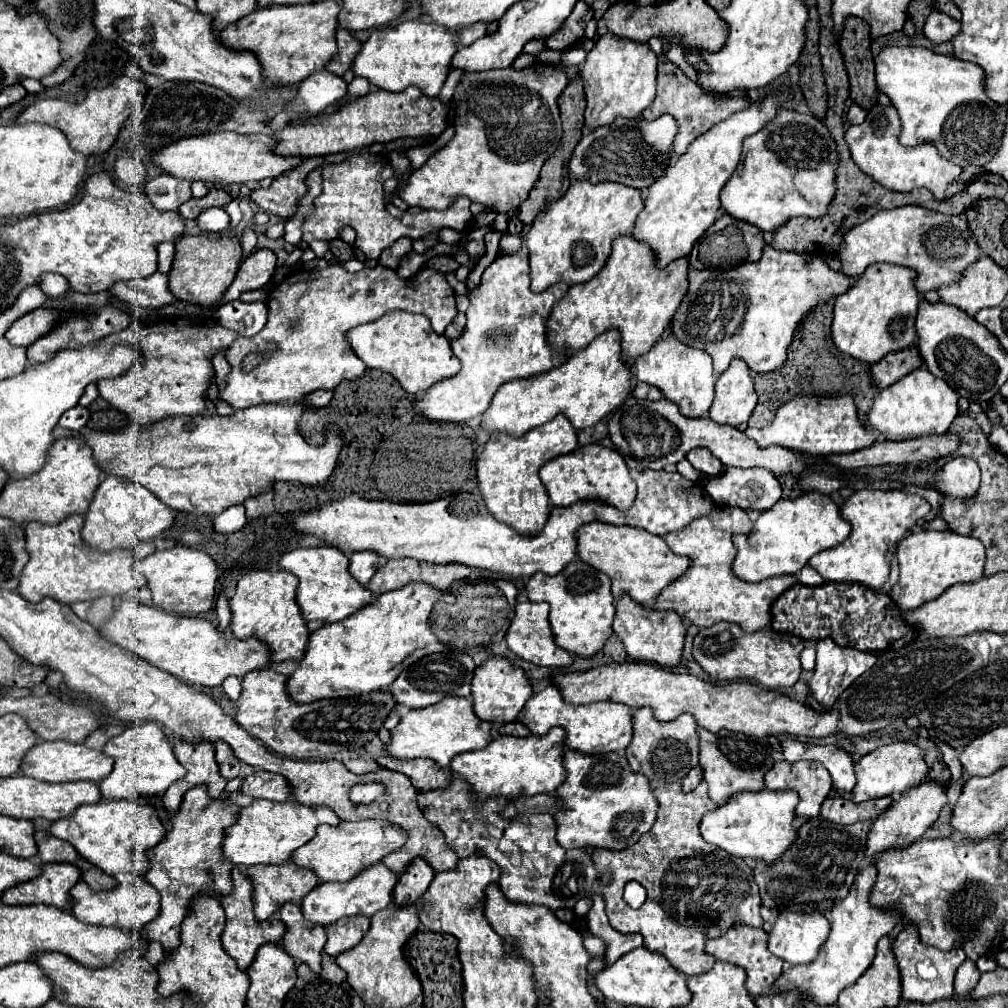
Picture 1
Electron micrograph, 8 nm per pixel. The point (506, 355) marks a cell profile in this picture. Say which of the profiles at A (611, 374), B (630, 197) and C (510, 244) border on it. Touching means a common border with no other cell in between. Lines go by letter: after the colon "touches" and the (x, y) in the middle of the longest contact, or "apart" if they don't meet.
A: touches (521, 378)
B: touches (530, 278)
C: touches (511, 251)

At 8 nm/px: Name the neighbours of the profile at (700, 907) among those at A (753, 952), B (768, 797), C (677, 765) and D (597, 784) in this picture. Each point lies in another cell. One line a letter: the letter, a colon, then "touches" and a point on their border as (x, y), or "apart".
A: touches (740, 923)
B: touches (714, 844)
C: touches (666, 784)
D: touches (640, 836)

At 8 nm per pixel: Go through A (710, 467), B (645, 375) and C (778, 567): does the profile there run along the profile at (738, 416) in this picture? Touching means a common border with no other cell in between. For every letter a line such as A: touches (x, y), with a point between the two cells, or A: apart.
A: apart
B: touches (713, 397)
C: apart

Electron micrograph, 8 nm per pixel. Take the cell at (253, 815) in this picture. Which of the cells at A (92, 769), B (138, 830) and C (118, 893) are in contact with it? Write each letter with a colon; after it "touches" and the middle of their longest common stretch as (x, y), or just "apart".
A: apart
B: apart
C: apart

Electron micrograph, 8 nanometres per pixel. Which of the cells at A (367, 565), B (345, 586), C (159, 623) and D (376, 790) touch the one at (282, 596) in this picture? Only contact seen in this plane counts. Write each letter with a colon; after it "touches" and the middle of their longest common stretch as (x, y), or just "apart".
A: apart
B: touches (296, 592)
C: touches (256, 637)
D: apart

